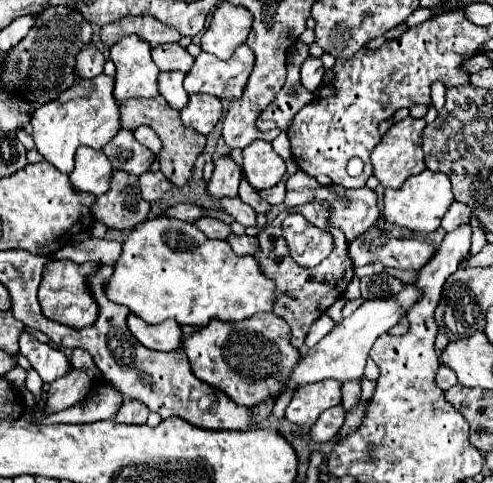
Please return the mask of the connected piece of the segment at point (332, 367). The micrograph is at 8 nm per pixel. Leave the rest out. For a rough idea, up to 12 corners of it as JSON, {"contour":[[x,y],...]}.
{"contour":[[417,285],[365,301],[293,369],[285,387],[363,379],[375,339],[421,301]]}

